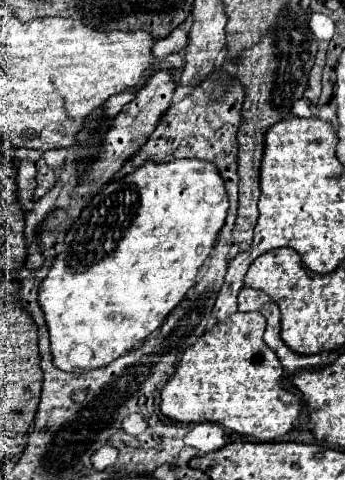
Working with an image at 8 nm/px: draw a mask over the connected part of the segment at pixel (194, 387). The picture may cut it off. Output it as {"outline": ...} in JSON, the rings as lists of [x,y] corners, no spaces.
{"outline":[[[235,312],[235,316],[217,322],[211,330],[199,336],[199,340],[191,348],[187,348],[187,352],[183,352],[183,360],[179,360],[175,374],[167,380],[161,392],[161,412],[181,424],[217,422],[237,434],[251,436],[259,442],[269,442],[279,436],[285,436],[293,428],[293,420],[299,416],[297,396],[281,386],[283,366],[275,352],[263,342],[263,332],[263,314]]]}

